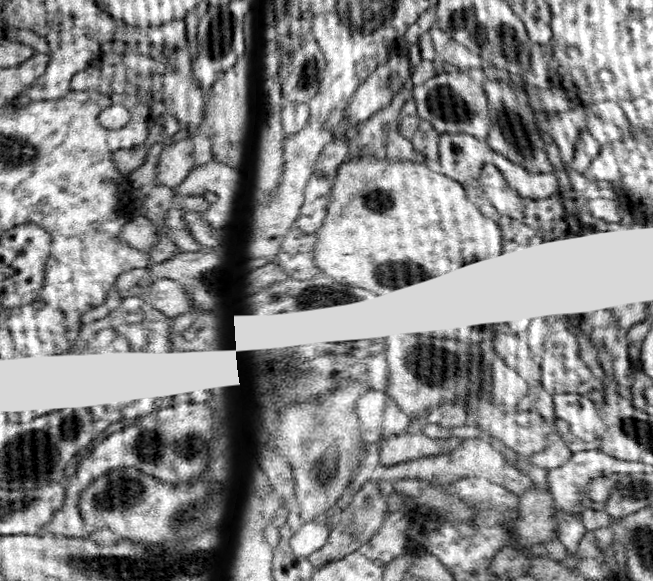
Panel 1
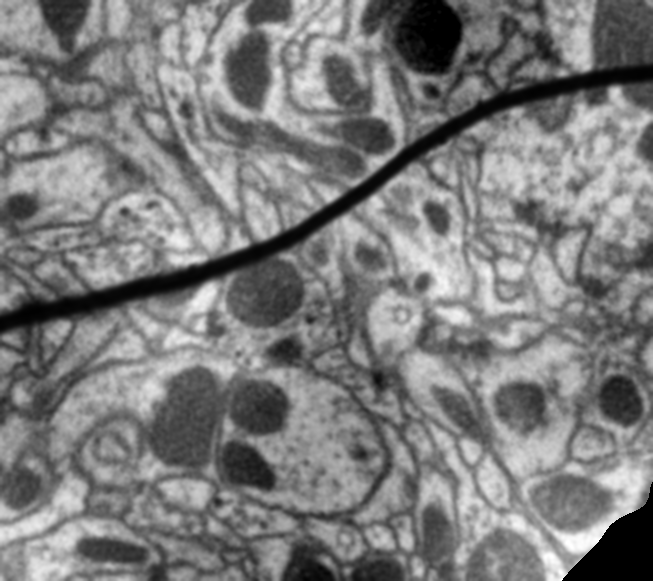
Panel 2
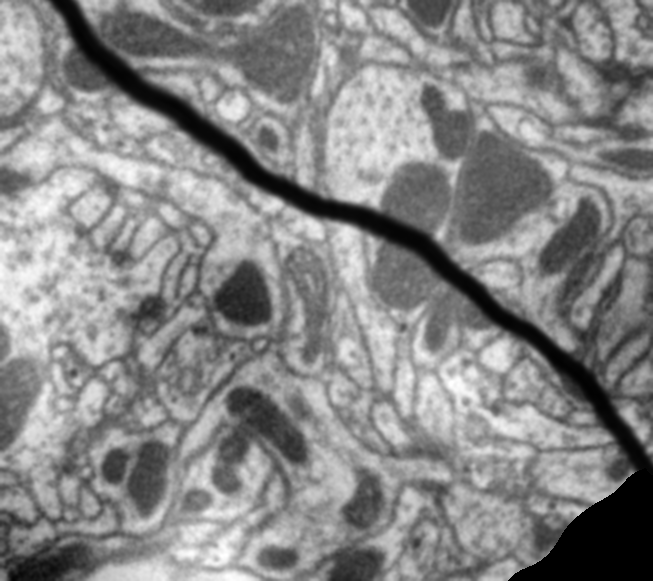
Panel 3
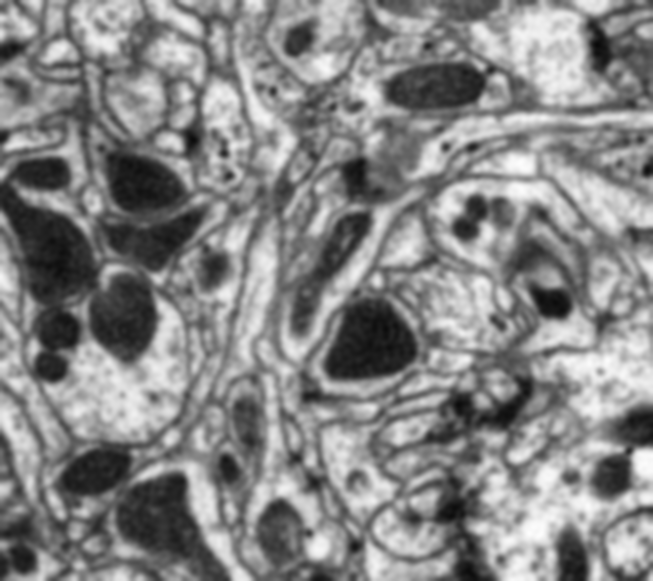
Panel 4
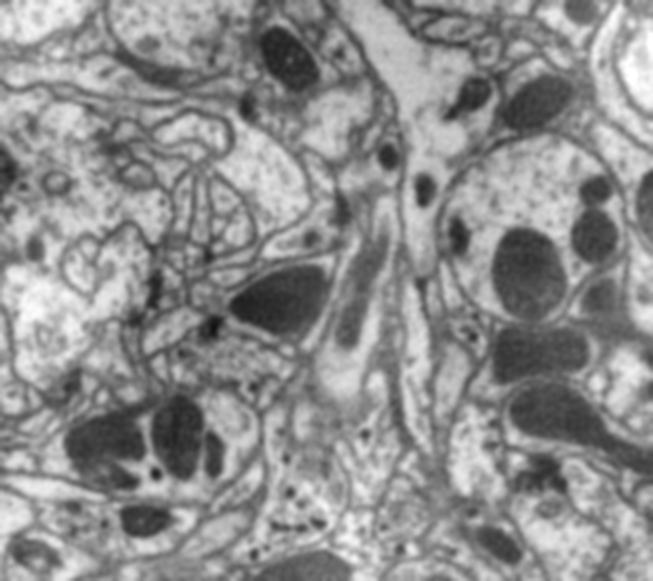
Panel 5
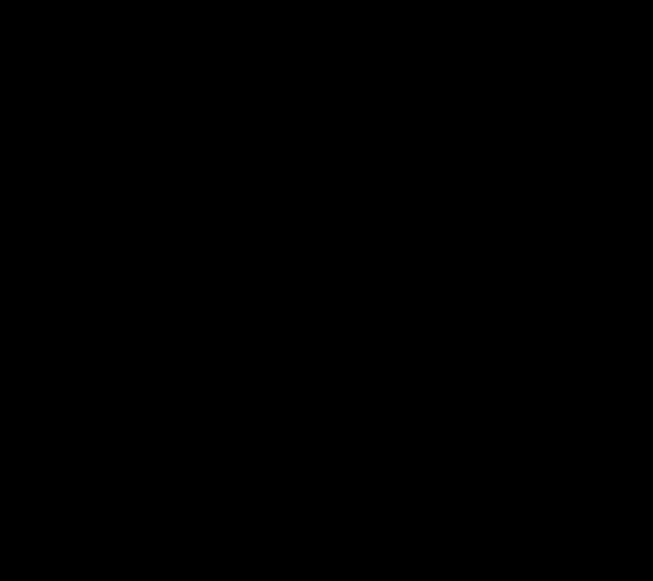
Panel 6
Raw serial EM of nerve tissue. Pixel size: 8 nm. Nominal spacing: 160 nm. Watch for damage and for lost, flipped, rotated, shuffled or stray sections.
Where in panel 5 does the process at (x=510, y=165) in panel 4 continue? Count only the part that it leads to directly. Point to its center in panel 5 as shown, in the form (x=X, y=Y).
(x=251, y=483)

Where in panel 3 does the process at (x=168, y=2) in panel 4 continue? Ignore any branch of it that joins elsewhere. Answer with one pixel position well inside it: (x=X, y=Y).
(x=475, y=392)

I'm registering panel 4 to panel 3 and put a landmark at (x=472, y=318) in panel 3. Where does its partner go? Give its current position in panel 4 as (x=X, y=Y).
(x=182, y=188)

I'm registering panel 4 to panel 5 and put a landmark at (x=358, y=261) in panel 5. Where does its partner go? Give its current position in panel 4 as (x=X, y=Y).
(x=283, y=378)

